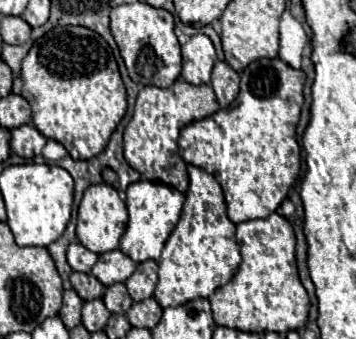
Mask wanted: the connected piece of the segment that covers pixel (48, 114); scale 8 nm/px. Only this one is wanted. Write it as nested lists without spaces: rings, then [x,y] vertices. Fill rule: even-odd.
[[[80,25],[54,27],[42,35],[22,61],[22,81],[36,129],[62,143],[74,159],[98,155],[126,113],[126,89],[112,49],[96,31]]]

